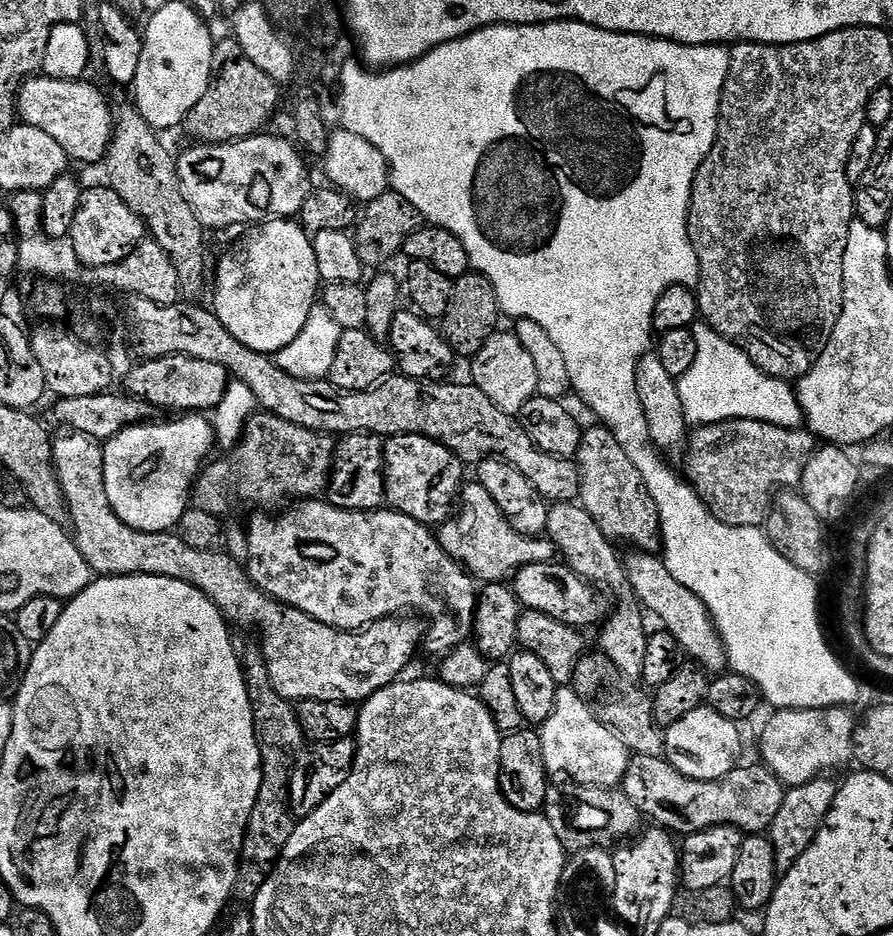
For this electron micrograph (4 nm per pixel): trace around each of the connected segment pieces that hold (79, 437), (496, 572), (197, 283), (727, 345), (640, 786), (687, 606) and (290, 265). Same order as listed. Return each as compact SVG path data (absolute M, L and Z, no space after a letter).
M68 432L63 435L56 436L51 441L52 464L61 484L62 494L68 503L71 535L93 573L101 577L169 576L202 590L202 594L209 596L220 607L221 614L233 625L241 624L244 628L257 628L260 631L260 648L264 651L268 680L272 683L273 690L280 695L279 699L284 702L317 700L359 705L369 700L378 690L397 683L405 675L404 667L411 662L416 648L418 652L422 644L422 631L420 632L418 621L404 620L408 618L403 615L390 616L387 620L369 624L358 632L339 632L337 628L331 628L310 618L310 614L302 614L302 610L279 604L274 597L267 596L248 576L247 571L241 565L239 568L226 553L220 552L221 550L190 548L180 535L171 531L143 532L126 526L126 522L122 522L122 518L114 514L110 498L106 498L104 450L101 441L84 436L80 432Z
M478 482L463 485L458 511L439 525L438 539L442 550L446 550L450 558L454 558L480 582L507 581L516 569L552 560L557 555L555 545L548 538L518 534L518 530L510 526L502 510L498 510L498 502L494 502L494 498L490 498L490 494L486 494L486 490Z
M135 103L115 105L112 119L112 141L102 161L102 169L108 175L107 187L113 188L118 198L144 219L147 235L170 254L170 262L178 270L181 297L196 298L204 288L206 229L194 218L194 210L190 210L190 202L182 194L176 160L164 149L163 142L156 137L157 129L140 115Z
M697 323L694 331L698 354L694 354L694 366L690 366L690 370L678 380L684 418L689 425L717 424L723 420L757 420L783 428L799 428L804 424L804 412L789 381L767 376L741 348L719 336L707 324Z
M633 755L629 759L628 769L622 781L622 790L626 798L630 798L634 806L638 806L641 814L647 819L649 816L652 822L672 834L701 832L715 824L728 824L732 828L739 828L745 834L764 834L771 829L774 818L778 818L778 810L782 810L786 786L769 768L756 764L750 765L749 768L734 767L730 774L717 780L695 780L678 771L664 756Z
M639 550L631 554L633 556L623 557L624 570L641 605L649 613L652 611L654 615L660 616L661 622L664 623L661 625L681 644L685 653L699 667L716 674L723 673L726 668L724 644L715 624L712 623L712 615L708 613L707 606L694 593L686 590L686 586L678 582L678 578L671 576L659 555L645 554Z
M295 219L266 220L254 232L248 232L224 257L216 268L216 289L212 292L211 307L242 346L265 354L275 354L290 346L306 326L312 309L317 307L322 281L318 274L318 258L314 258L312 236Z

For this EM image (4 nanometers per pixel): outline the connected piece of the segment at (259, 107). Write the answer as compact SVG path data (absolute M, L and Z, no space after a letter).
M228 38L215 45L212 50L215 65L212 78L208 82L206 94L194 102L194 110L183 122L183 127L200 144L230 144L234 140L244 140L265 131L264 128L280 104L281 85L266 74L266 70L254 66L242 50L240 43Z

